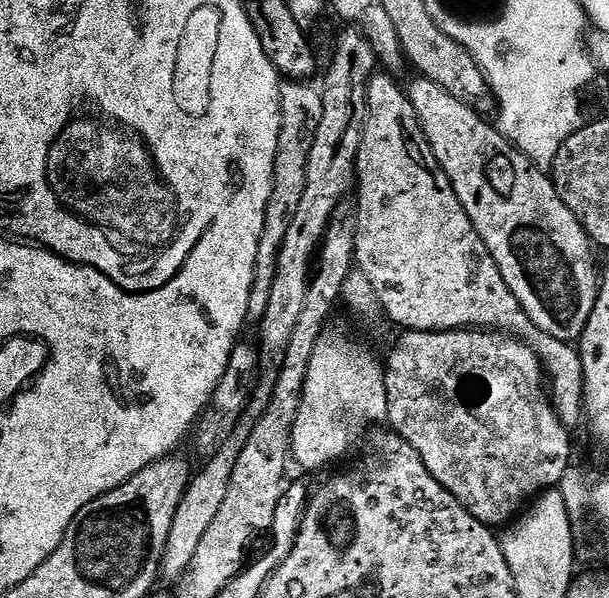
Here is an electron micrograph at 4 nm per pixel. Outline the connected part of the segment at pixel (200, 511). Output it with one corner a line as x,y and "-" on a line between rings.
347,25
342,28
344,31
335,39
335,56
331,59
331,68
327,71
327,76
321,82
321,125
317,128
317,137
313,141
313,150
309,153
309,169
305,173
305,194
301,197
301,206
297,209
297,213
293,213
293,221
289,225
289,233
285,233
285,241
283,247
279,250
279,268
277,269
277,277
273,281
273,293
269,293
269,305
265,309
262,319
258,322
259,339
257,338
259,352
259,379
255,386
254,393
247,403
244,415
240,418
231,433
226,437
225,441
218,447
212,456
204,463
203,469
199,470
192,476
191,483
187,487
185,494
181,499
180,505
173,517
173,525
170,526
169,538
166,541
165,553
162,557
162,565
160,567
162,578
176,582
181,579
183,573
187,571
188,566
193,561
193,556
197,553
197,547
200,545
201,538
205,535
213,520
217,517
217,512
221,509
221,503
225,501
226,490
229,489
230,478
233,475
233,468
237,463
238,457
241,455
249,437
252,435
256,422
263,415
265,409
268,408
269,401
272,399
273,389
276,388
277,377
280,375
280,369
284,367
286,349
289,347
289,341
292,340
293,331
300,320
301,313
305,310
305,299
308,284
313,278
313,264
317,259
317,252
323,245
323,239
326,237
327,227
331,220
335,217
335,211
339,204
348,198
347,194
352,194
353,188
357,183
355,174
355,162
359,156
361,149
361,137
363,136
363,126
365,125
365,117
367,116
367,83
372,75
377,71
377,60
373,53
373,47
369,45
369,37
365,37
365,33
361,33
361,29

